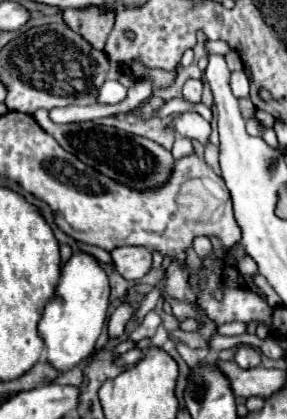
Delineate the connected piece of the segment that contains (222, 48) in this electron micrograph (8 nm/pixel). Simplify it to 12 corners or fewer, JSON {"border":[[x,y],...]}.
{"border":[[206,40],[208,54],[228,54],[230,48],[222,40]]}

